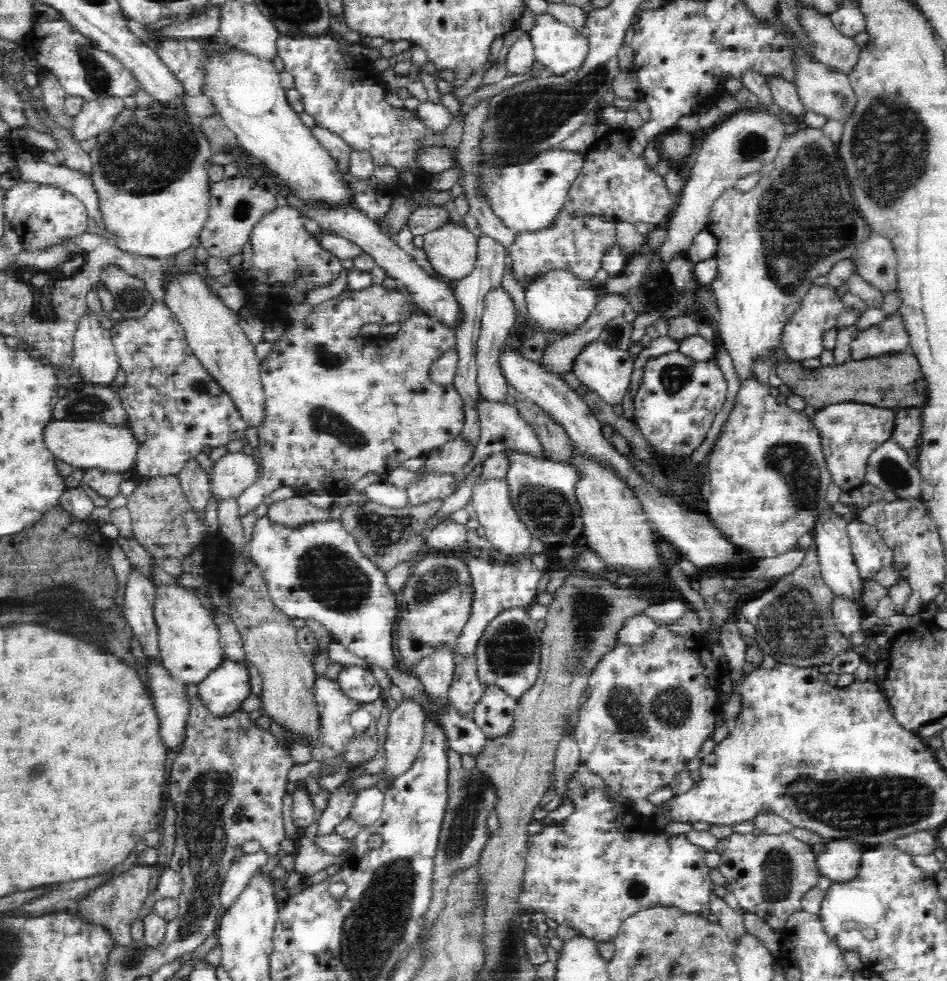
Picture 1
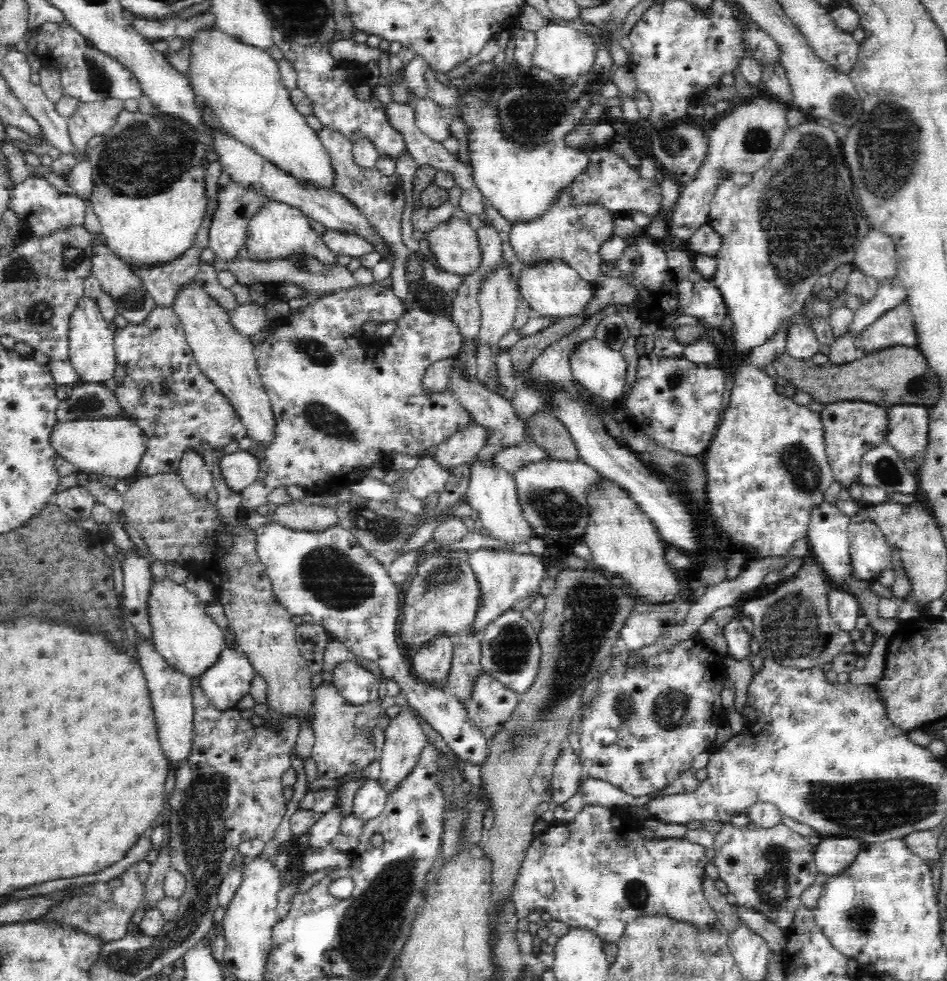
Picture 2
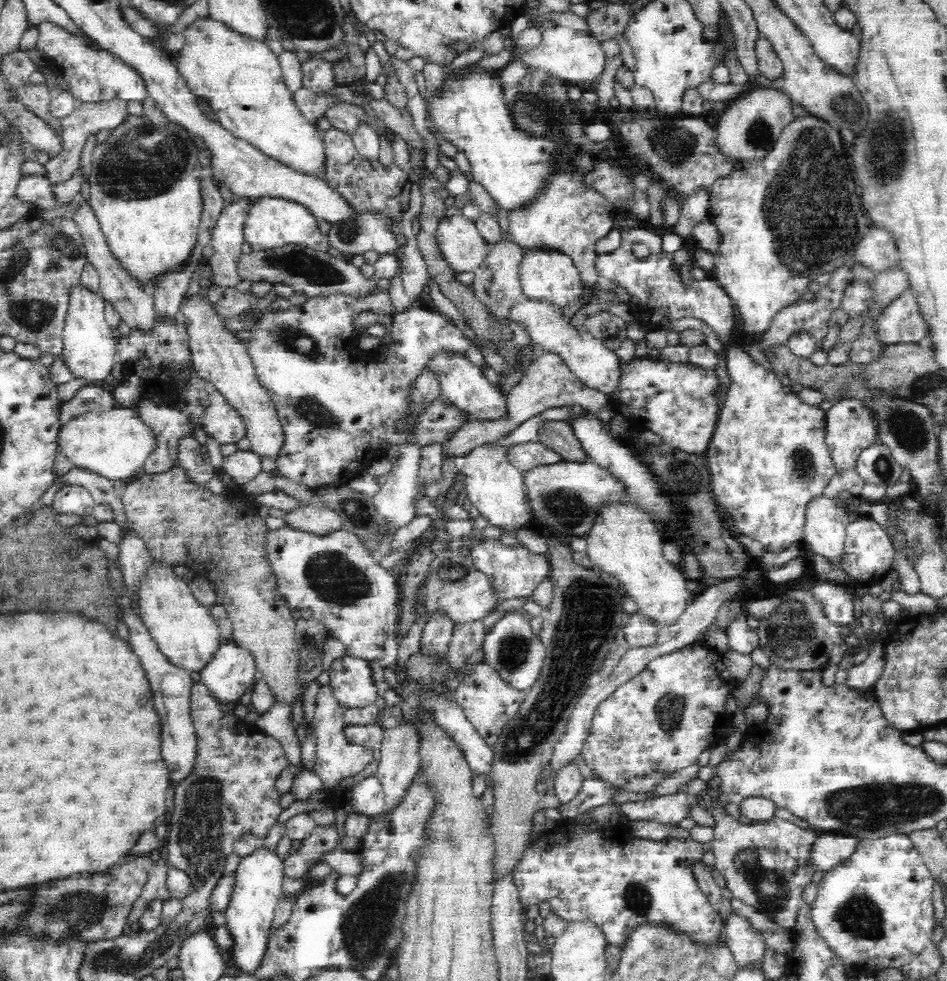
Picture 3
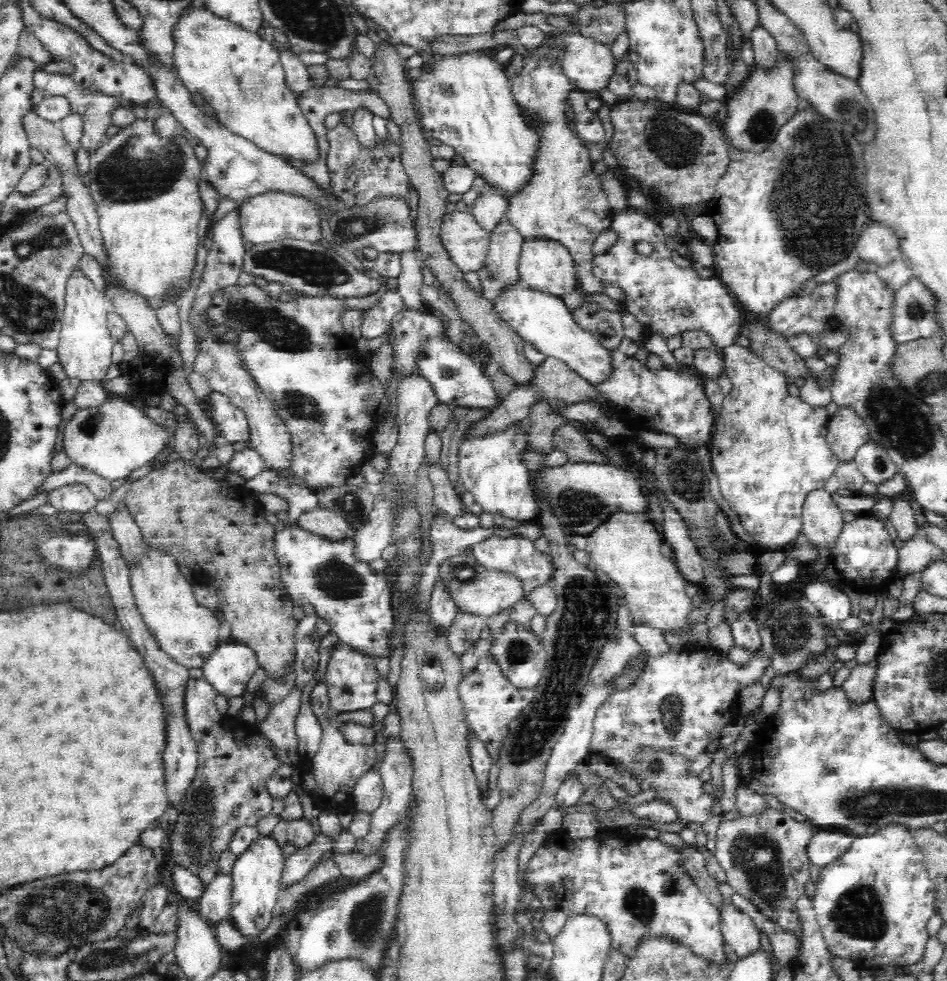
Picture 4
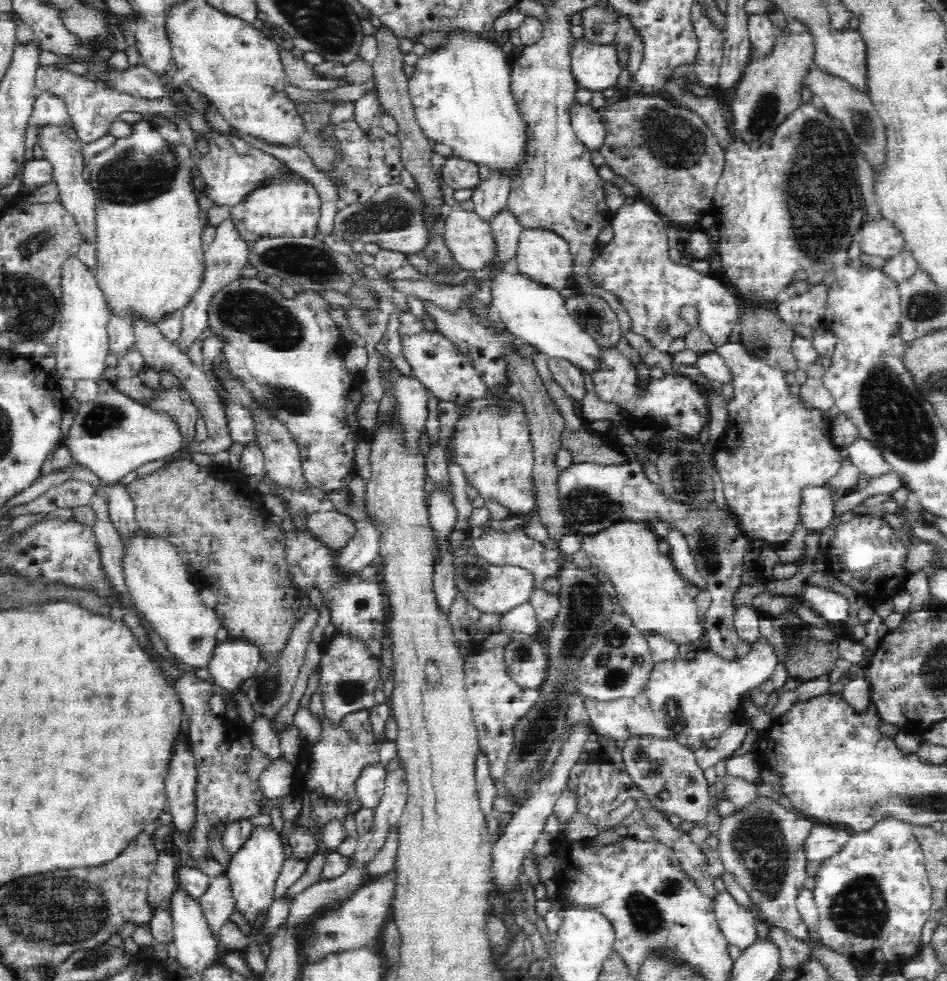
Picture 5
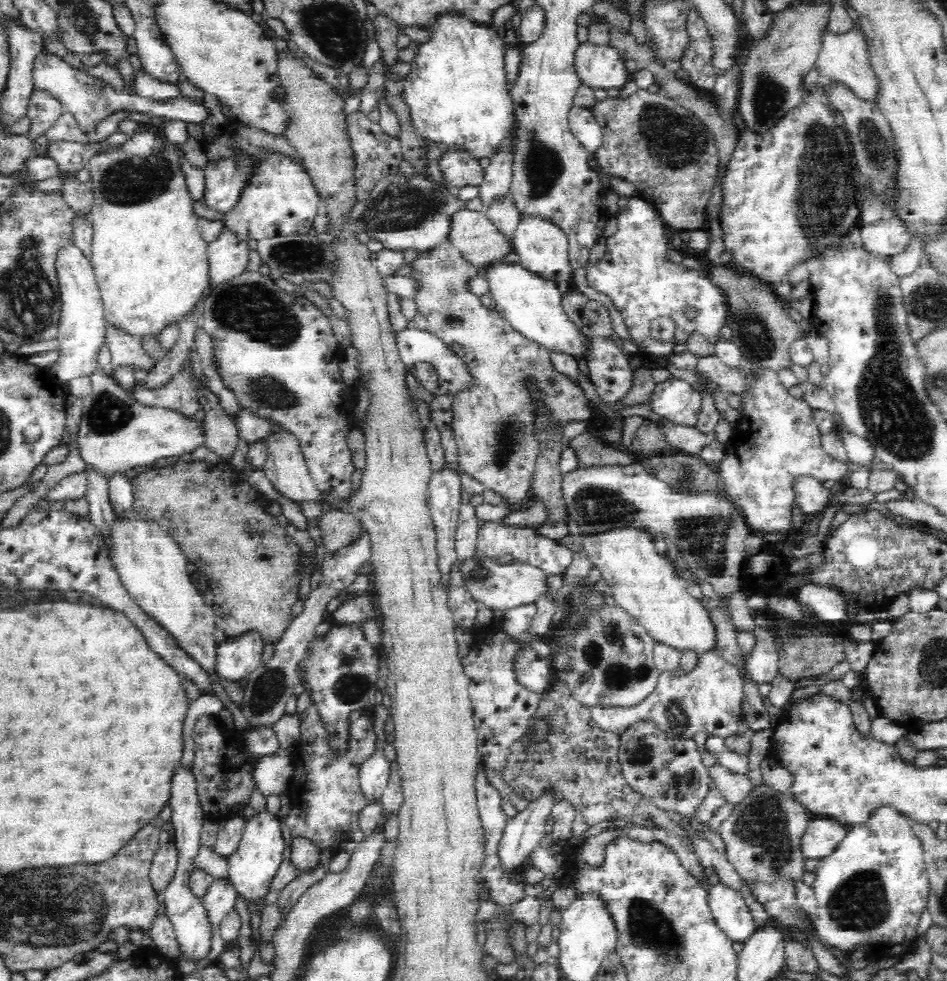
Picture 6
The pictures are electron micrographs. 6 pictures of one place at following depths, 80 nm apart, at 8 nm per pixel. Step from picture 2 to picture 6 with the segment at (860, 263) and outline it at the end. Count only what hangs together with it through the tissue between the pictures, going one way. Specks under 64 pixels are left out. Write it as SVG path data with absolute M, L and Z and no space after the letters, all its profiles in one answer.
M898 216L882 218L868 226L860 225L859 229L864 249L885 257L900 254L914 235Z

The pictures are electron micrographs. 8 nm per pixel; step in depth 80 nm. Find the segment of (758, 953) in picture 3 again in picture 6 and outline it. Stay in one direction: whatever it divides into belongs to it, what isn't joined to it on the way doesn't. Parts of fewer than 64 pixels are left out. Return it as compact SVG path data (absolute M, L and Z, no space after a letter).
M724 881L707 886L707 905L715 923L728 935L732 942L743 944L756 929L752 914L744 903L743 895Z

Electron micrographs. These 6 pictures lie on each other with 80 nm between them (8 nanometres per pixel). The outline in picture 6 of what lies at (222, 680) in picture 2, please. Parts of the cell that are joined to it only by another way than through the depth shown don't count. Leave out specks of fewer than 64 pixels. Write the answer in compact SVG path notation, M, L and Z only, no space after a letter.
M258 629L227 637L217 645L216 674L236 681L246 678L261 664L264 646Z

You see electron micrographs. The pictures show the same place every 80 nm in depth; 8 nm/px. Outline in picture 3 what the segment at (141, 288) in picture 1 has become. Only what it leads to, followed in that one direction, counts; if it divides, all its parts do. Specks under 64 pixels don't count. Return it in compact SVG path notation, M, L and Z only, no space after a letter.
M80 192L76 194L72 204L73 221L78 225L83 246L88 262L98 269L100 294L109 302L114 310L122 317L122 320L134 332L143 332L143 334L152 334L154 326L156 326L155 304L152 296L144 293L131 276L128 276L119 262L112 256L108 248L105 236L101 231L100 223L96 218L96 213L92 209L92 205L83 198Z

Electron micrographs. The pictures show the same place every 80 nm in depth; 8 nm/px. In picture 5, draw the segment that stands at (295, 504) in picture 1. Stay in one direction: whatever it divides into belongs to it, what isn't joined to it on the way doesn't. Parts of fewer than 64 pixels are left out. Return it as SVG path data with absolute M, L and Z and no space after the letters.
M332 510L318 512L307 521L309 532L326 547L328 551L338 552L356 534L359 524L346 514Z

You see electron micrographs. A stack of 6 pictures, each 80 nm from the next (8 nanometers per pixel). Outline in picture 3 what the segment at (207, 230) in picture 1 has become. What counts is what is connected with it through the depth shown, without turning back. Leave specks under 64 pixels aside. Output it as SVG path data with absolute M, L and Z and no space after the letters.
M234 198L224 206L211 234L214 254L206 260L210 287L234 288L240 281L237 267L242 254L243 224L250 199Z

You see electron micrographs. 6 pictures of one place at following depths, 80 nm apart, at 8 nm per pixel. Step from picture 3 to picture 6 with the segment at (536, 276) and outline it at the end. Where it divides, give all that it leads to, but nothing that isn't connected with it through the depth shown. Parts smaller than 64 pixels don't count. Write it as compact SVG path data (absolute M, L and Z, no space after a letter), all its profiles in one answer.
M524 213L519 216L515 231L513 232L513 250L520 263L530 271L544 275L556 283L562 280L571 284L572 268L569 265L569 240L560 225L554 223L550 217L534 213Z

